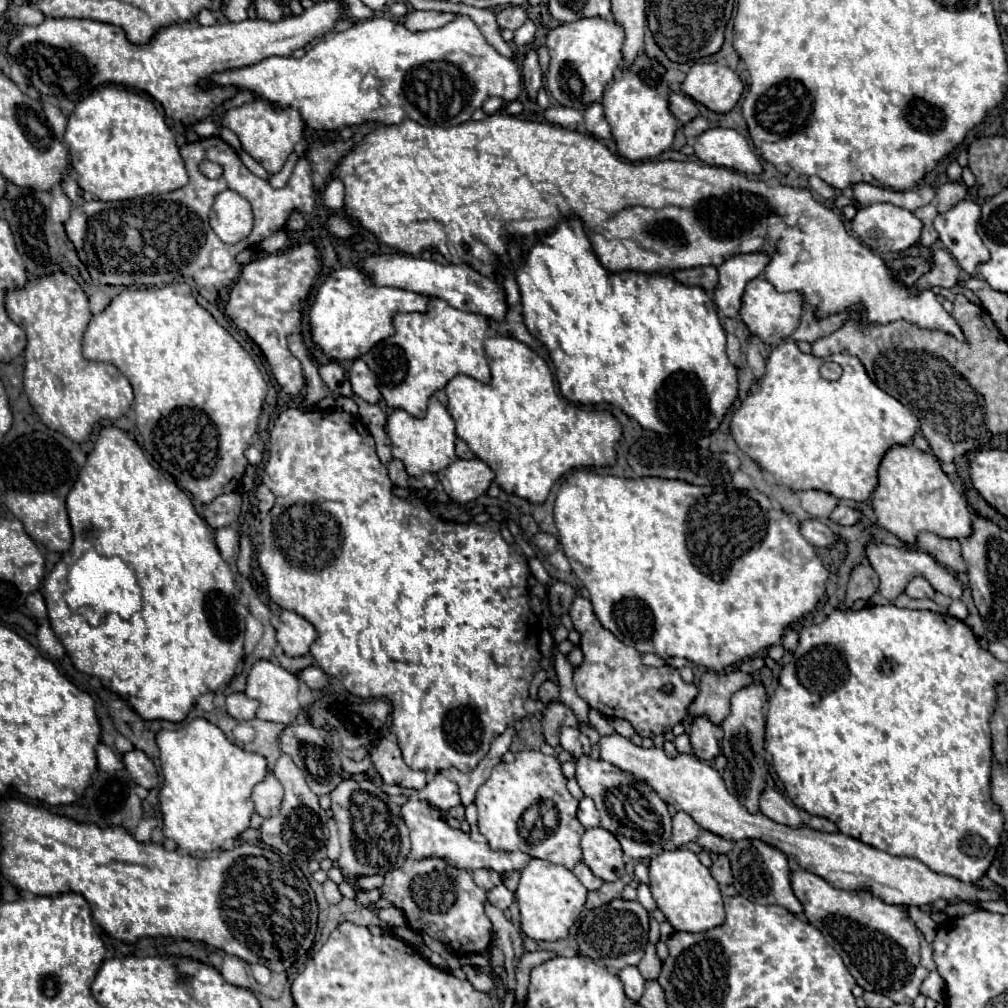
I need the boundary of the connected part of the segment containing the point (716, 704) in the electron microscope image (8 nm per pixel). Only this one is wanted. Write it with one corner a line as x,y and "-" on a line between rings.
733,670
733,672
705,672
699,680
699,694
693,700
691,708
689,708
689,716
711,716
713,724
723,722
723,718
727,718
729,714
729,700
731,696
751,684
753,676
745,674
741,670

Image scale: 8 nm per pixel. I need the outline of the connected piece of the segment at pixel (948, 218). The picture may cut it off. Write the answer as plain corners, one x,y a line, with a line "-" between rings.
961,200
947,212
941,212
933,220
933,228
939,234
943,246
955,256
959,266
975,276
977,264
987,260
987,248
977,236
977,222
981,206
973,200

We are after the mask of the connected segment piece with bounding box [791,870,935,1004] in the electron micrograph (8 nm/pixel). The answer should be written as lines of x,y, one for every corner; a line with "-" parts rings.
807,870
793,872
791,886
803,904
807,920
817,926
827,944
841,954
847,970
863,990
885,994
897,1004
913,1004
919,996
921,982
935,970
935,962
931,946
911,922
907,906
885,904
867,890
847,892
833,888
827,880

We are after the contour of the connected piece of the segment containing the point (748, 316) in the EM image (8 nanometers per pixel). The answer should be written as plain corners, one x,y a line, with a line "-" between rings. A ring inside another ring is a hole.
759,276
747,284
745,296
743,296
743,308
739,316
747,324
751,334
759,336
769,346
775,346
795,332
795,328
801,322
801,314
803,314
801,292
777,292
769,280

